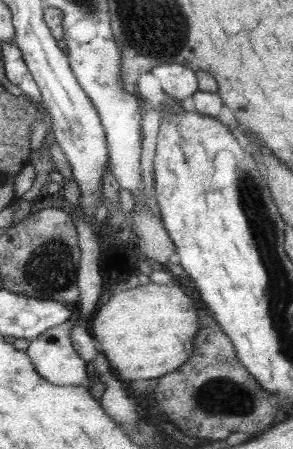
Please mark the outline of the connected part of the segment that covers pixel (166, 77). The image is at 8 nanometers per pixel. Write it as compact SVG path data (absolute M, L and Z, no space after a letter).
M170 63L158 65L149 71L159 80L161 89L176 101L182 101L197 91L197 77L193 69Z

